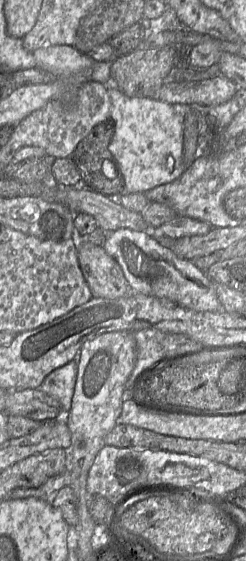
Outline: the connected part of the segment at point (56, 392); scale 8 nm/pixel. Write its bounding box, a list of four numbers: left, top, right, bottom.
[38,354,79,415]

